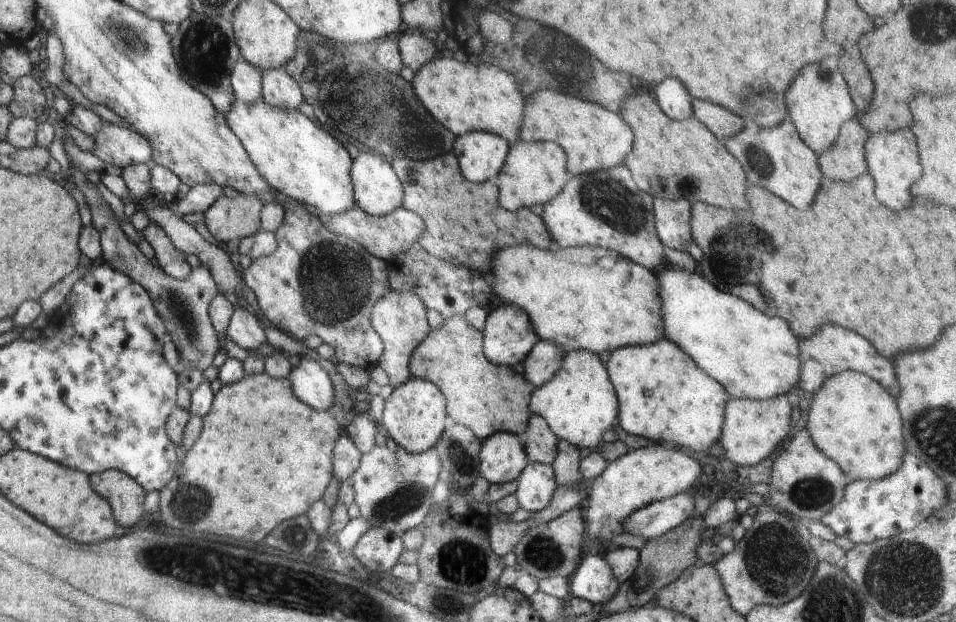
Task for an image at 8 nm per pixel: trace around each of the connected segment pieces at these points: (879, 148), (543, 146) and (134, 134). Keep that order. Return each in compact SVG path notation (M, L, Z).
M910 128L898 132L870 134L865 142L867 172L876 180L876 198L890 210L900 210L912 202L910 186L922 174L917 140Z
M518 138L509 147L504 166L495 179L502 208L518 210L522 206L530 208L535 204L546 204L564 188L570 174L566 170L566 154L560 150L560 146L542 141L528 144Z
M103 121L92 138L92 154L104 162L122 169L136 163L152 164L152 147L149 140L133 129Z

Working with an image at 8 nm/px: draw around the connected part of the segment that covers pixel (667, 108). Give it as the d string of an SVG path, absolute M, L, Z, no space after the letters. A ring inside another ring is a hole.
M666 78L656 86L654 94L662 112L671 119L686 120L693 117L690 96L678 78Z

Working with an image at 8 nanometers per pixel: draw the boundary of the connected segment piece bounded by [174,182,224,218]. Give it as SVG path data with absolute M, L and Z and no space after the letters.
M214 182L198 183L190 187L184 198L174 201L178 211L186 218L198 217L204 214L219 196L223 195L223 189Z

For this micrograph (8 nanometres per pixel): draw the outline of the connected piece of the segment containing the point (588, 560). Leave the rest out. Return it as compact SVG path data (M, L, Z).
M603 554L585 555L570 579L573 596L589 600L593 604L605 605L619 587L619 582Z

